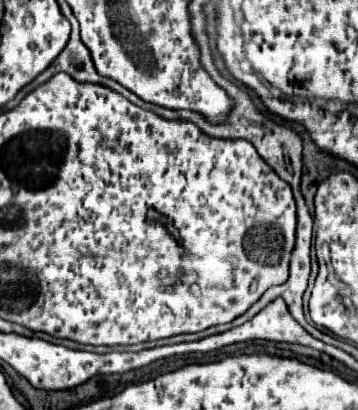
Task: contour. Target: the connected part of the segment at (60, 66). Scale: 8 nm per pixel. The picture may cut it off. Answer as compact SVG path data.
M71 18L71 24L73 24L71 38L69 38L67 46L63 48L63 54L59 54L59 58L55 58L55 62L43 74L39 74L29 86L25 86L21 96L29 94L37 86L45 84L57 72L65 72L77 82L93 82L93 84L101 84L101 86L109 86L109 88L115 86L115 82L111 82L109 78L99 78L99 74L95 74L95 66L91 66L91 56L87 54L87 48L83 46L81 38L79 38L77 20Z

